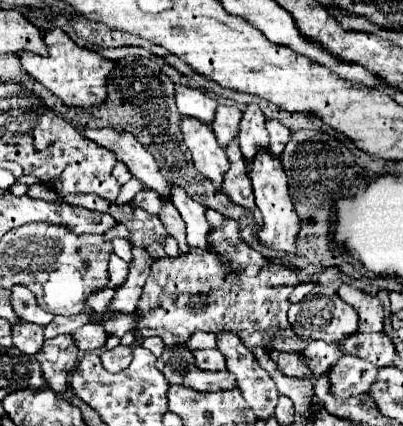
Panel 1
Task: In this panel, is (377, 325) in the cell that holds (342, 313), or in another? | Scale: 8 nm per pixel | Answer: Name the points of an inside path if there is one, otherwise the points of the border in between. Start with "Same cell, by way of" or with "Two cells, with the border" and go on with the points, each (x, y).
Two cells, with the border (336, 293), (343, 301), (345, 301), (345, 303), (347, 303), (347, 305), (353, 307), (353, 309), (357, 312), (357, 332)

